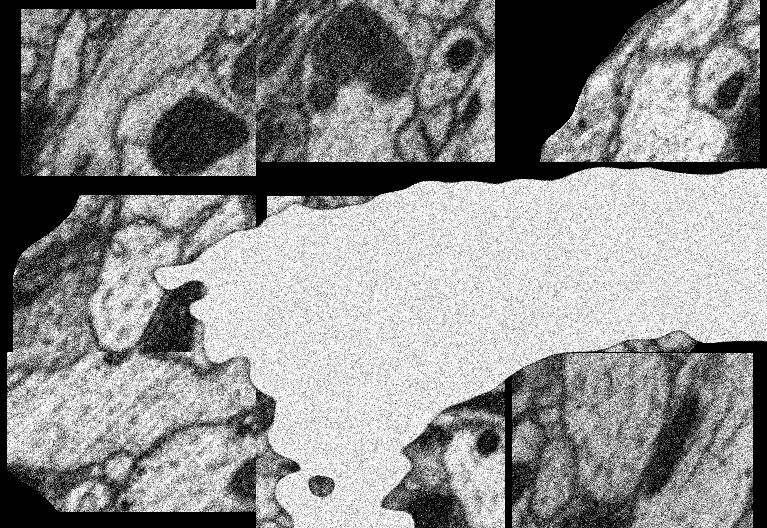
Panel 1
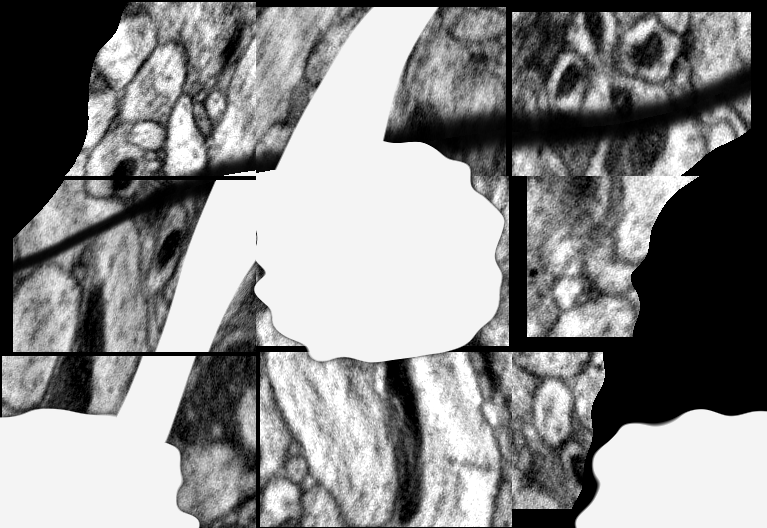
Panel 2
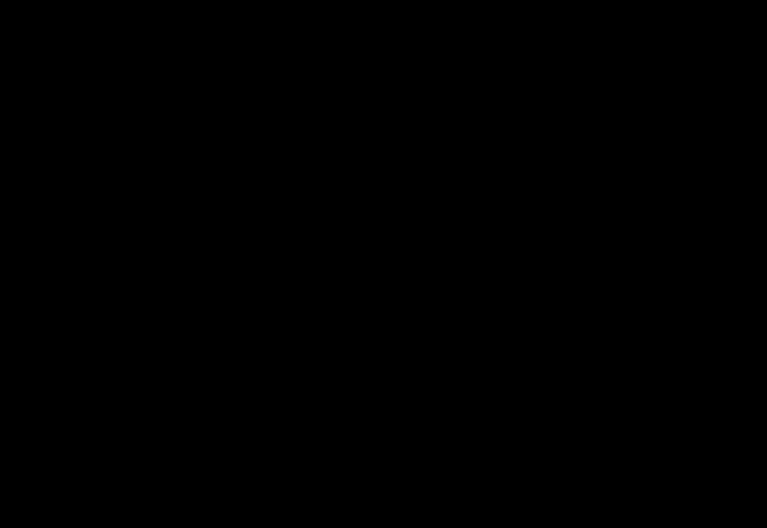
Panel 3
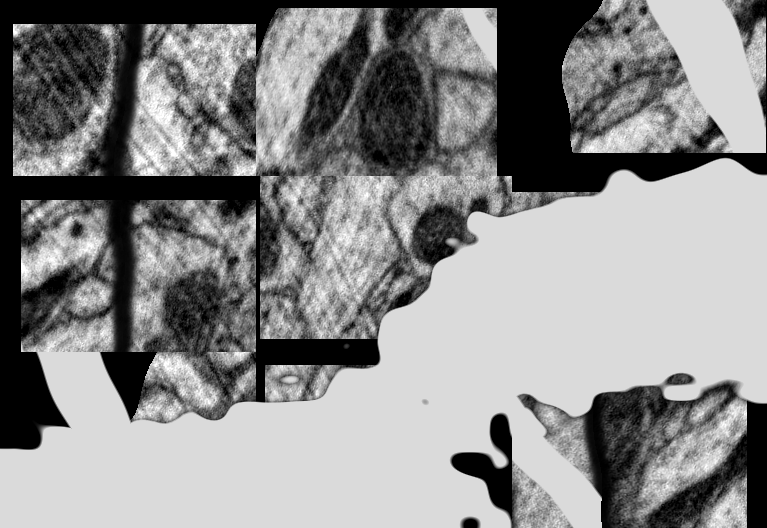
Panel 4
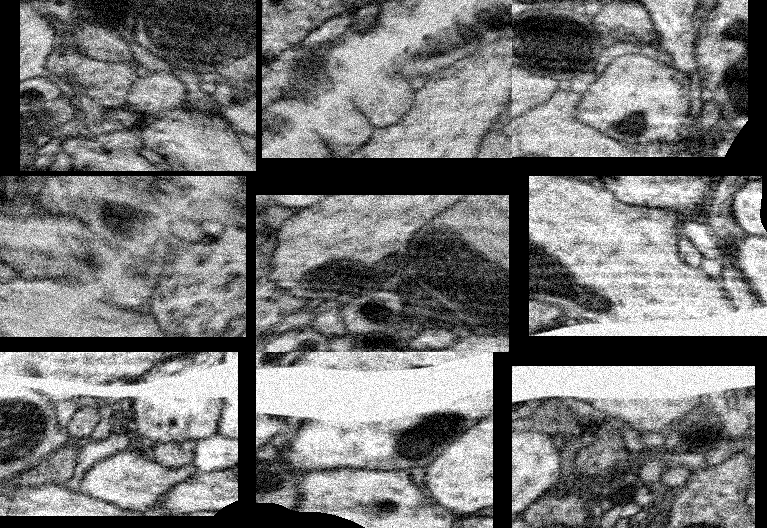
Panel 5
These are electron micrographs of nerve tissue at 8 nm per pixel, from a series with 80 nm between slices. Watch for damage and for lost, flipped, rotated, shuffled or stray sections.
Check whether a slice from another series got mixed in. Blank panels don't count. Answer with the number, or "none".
none

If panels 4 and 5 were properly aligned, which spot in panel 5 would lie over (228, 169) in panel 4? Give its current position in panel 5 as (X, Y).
(198, 236)

